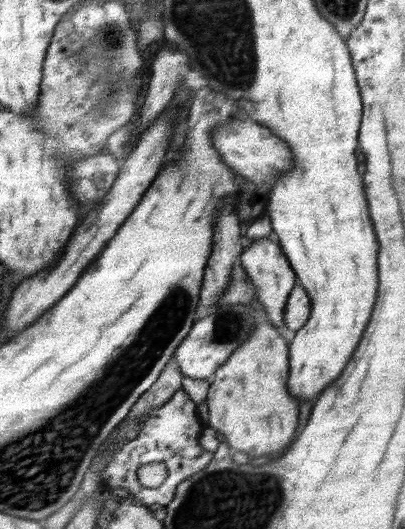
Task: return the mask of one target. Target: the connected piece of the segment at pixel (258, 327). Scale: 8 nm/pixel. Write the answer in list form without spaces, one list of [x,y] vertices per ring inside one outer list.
[[[269,320],[257,321],[248,339],[215,373],[215,380],[209,385],[205,400],[209,406],[209,426],[226,436],[225,442],[232,452],[240,450],[249,454],[251,458],[260,456],[275,456],[273,460],[279,458],[285,446],[293,442],[293,436],[297,432],[299,401],[291,400],[291,395],[287,394],[287,376],[290,375],[289,364],[287,364],[287,344],[277,332],[277,327]]]

